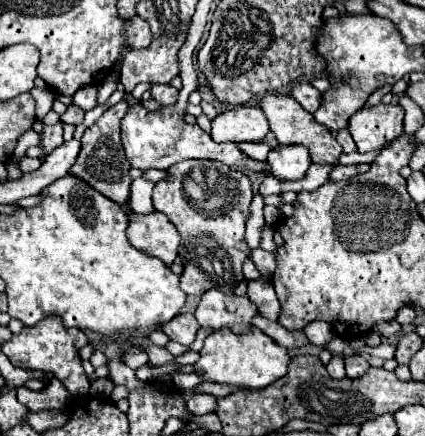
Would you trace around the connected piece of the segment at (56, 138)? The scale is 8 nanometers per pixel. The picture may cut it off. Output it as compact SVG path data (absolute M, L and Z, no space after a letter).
M56 123L56 125L46 125L42 129L42 135L40 135L40 147L42 147L42 155L40 155L40 161L44 161L44 157L48 157L48 153L52 153L52 149L60 147L62 145L62 123Z

